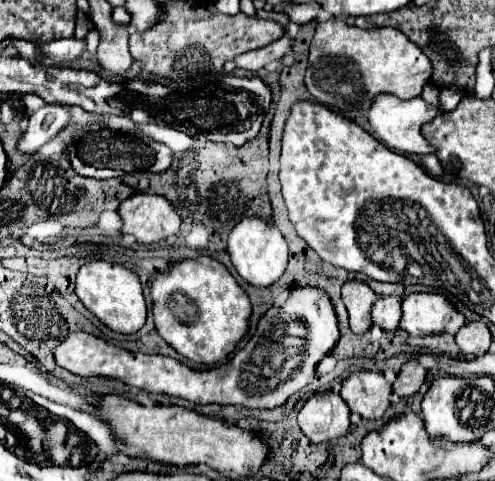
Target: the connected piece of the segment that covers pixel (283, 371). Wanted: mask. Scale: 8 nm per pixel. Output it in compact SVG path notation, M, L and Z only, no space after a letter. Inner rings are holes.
M288 287L288 299L278 309L268 309L256 327L254 337L248 345L222 367L198 371L188 365L162 355L132 353L104 339L74 331L56 347L56 363L74 375L90 377L102 375L120 379L126 385L142 389L146 393L166 393L182 397L192 403L218 403L218 405L240 405L246 409L276 409L288 401L290 395L306 387L314 375L316 365L328 355L338 343L338 315L332 299L320 287ZM292 323L304 323L304 335L290 331Z

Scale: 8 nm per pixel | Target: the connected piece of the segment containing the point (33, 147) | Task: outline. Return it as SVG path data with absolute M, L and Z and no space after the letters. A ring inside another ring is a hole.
M44 105L28 117L26 131L18 141L20 153L36 153L42 145L52 141L52 137L66 125L68 107L64 105Z

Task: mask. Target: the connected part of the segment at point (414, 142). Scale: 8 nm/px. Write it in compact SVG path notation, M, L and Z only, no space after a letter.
M378 93L378 97L374 97L370 111L368 111L368 123L374 131L374 137L386 145L388 149L394 149L398 153L414 153L414 155L424 155L424 153L432 153L434 149L426 143L426 139L420 133L420 127L428 121L432 121L438 115L438 107L426 103L422 97L412 97L410 101L398 99L394 95L386 95L386 93Z

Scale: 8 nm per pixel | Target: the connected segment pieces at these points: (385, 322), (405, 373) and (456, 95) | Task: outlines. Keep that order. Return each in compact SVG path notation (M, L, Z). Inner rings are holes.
M380 297L372 307L372 321L384 331L398 329L400 323L400 297Z
M410 359L408 363L402 365L396 381L394 381L394 393L398 397L410 397L414 395L420 385L424 383L426 377L426 369L418 363L418 359Z
M448 87L448 89L440 91L438 107L440 107L442 111L452 111L452 109L458 105L458 101L460 101L462 97L464 97L462 91L458 91L458 89L454 89L454 87Z

